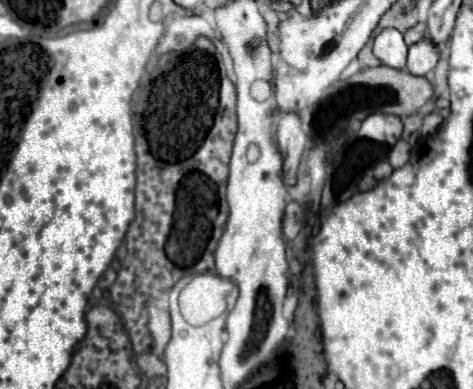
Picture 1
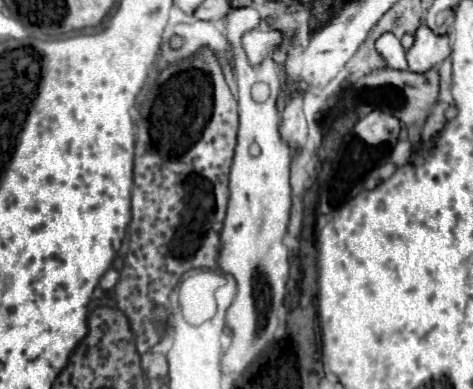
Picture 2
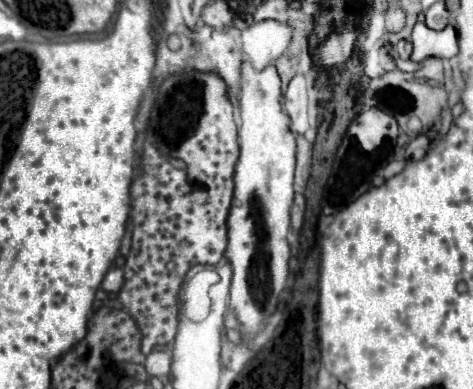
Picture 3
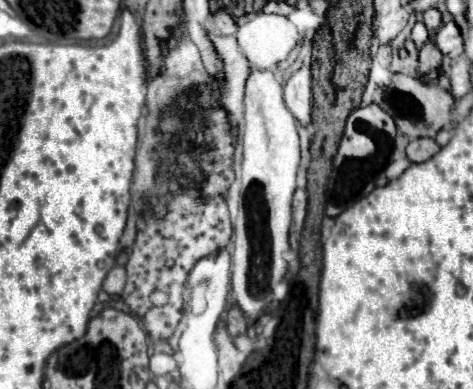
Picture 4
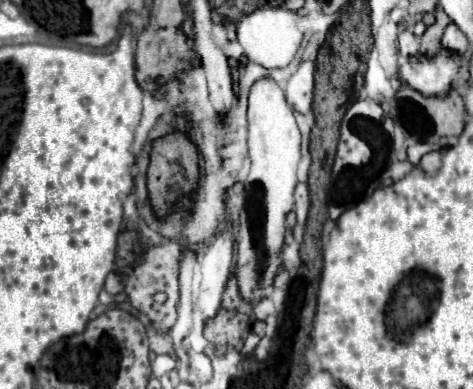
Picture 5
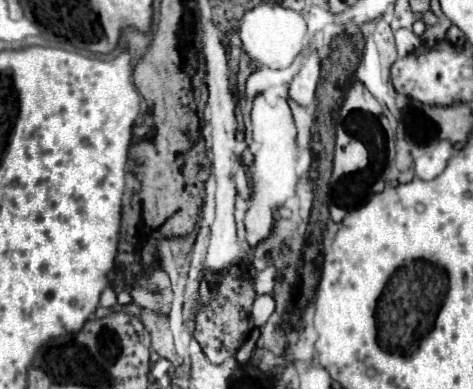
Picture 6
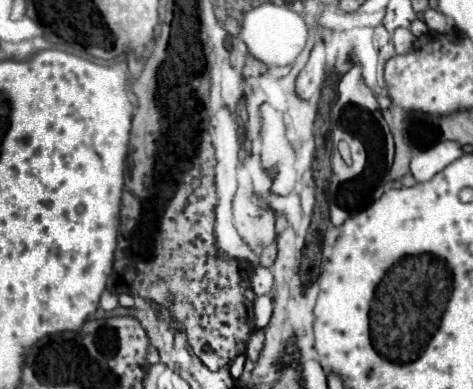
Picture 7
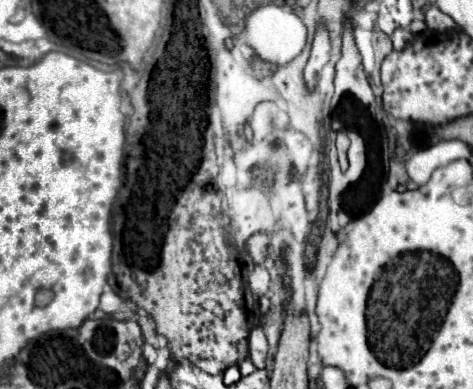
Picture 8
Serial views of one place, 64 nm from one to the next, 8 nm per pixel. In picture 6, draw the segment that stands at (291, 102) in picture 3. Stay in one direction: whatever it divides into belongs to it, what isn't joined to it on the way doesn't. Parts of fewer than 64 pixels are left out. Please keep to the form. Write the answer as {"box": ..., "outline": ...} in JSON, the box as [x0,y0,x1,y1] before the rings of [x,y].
{"box":[288,54,322,106],"outline":[[[310,54],[306,64],[298,70],[294,80],[290,82],[290,92],[288,94],[300,106],[314,104],[314,92],[316,92],[318,80],[320,80],[320,60],[322,58],[318,54]]]}

